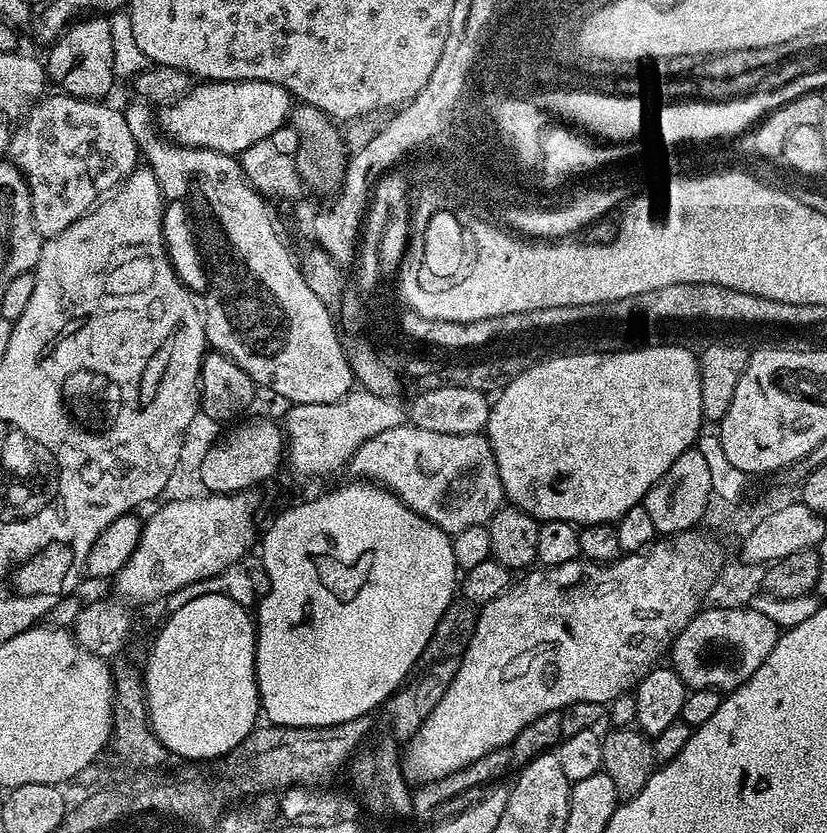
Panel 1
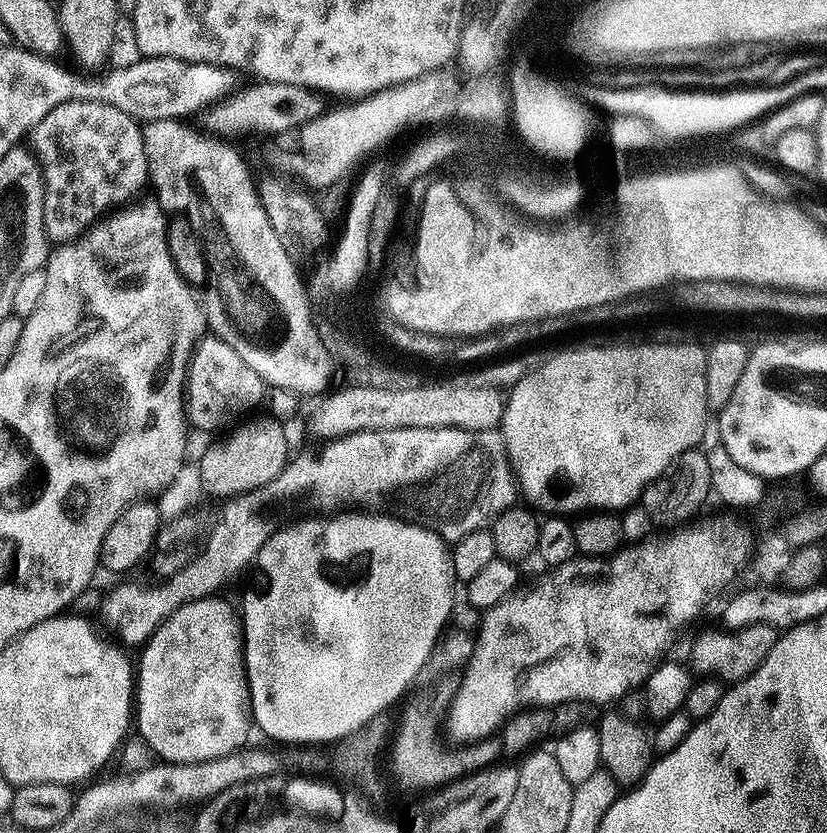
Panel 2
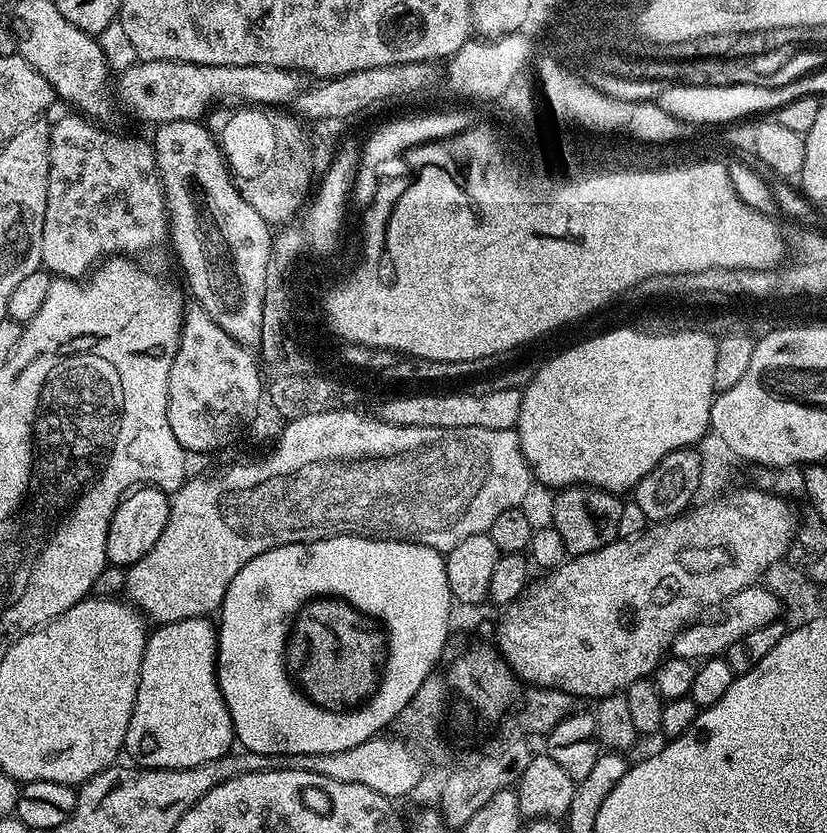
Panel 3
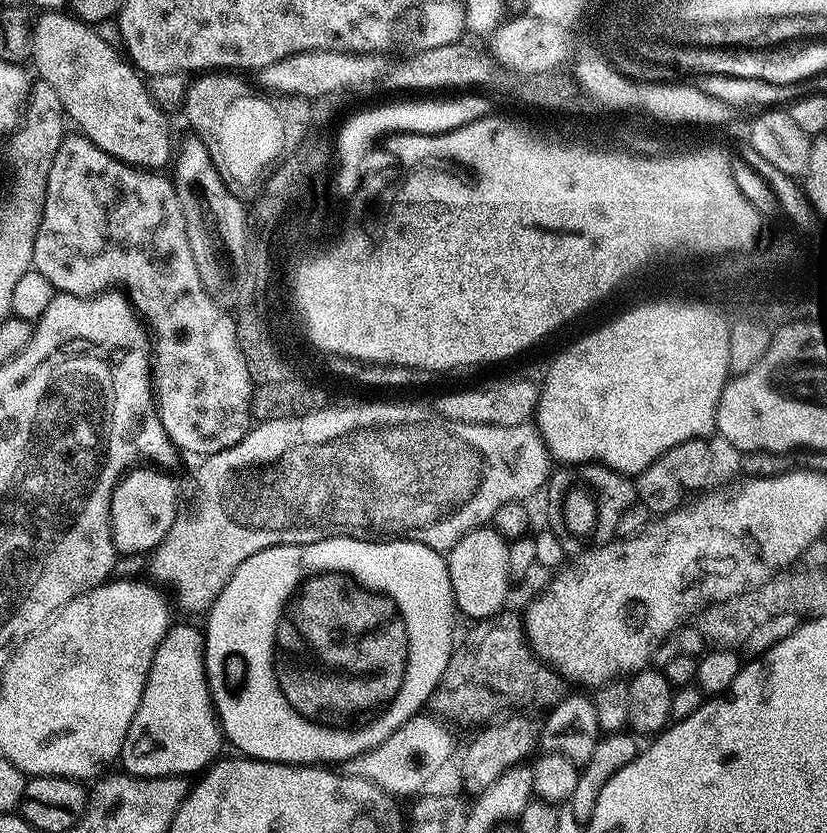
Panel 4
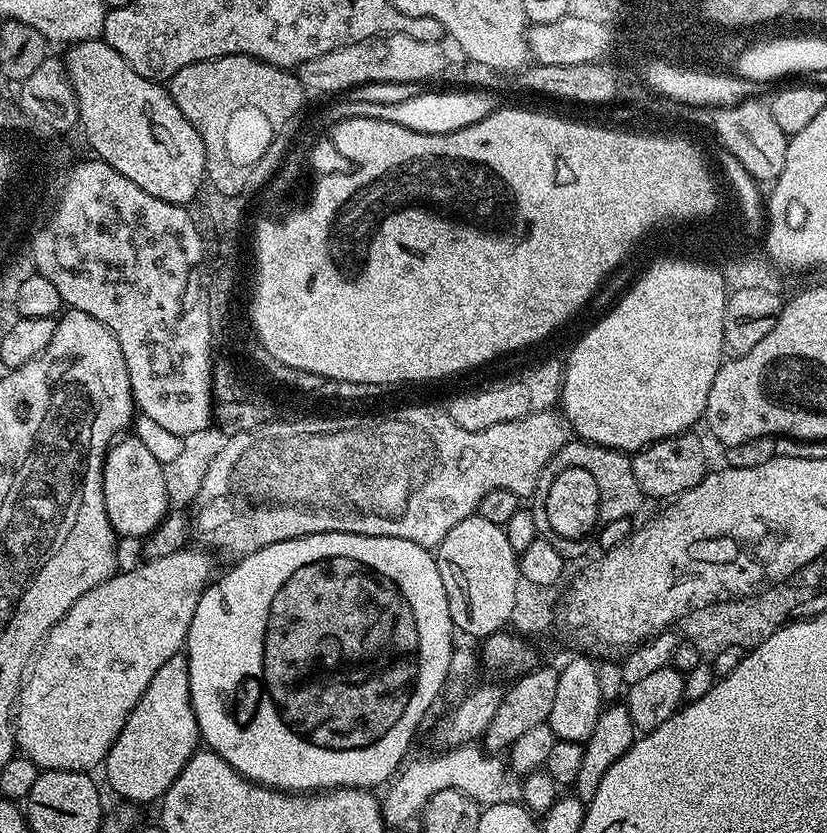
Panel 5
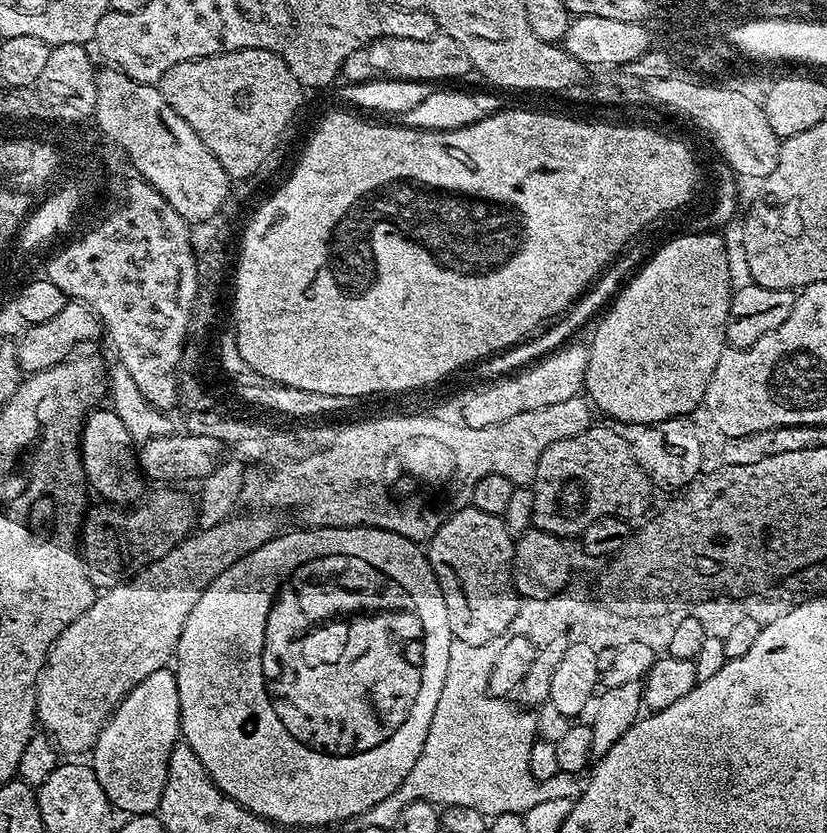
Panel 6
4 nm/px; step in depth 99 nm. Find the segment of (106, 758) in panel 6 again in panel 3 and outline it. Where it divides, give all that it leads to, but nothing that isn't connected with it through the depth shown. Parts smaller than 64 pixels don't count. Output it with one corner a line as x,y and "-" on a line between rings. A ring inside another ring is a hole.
195,616
159,625
155,631
144,642
136,705
124,739
126,752
142,768
193,768
229,755
234,748
234,733
232,715
216,681
217,625
209,617

